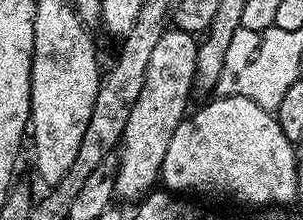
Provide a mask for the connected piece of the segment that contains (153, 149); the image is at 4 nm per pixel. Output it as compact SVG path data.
M175 27L165 28L162 39L150 54L150 67L146 67L146 75L142 83L142 92L138 95L138 103L134 103L134 111L130 111L130 119L126 119L124 138L118 146L120 166L116 180L116 197L119 200L136 203L141 200L157 184L160 175L160 164L166 159L166 147L170 147L170 139L174 139L174 131L184 122L188 109L188 95L196 85L196 64L198 63L198 41L195 36Z

